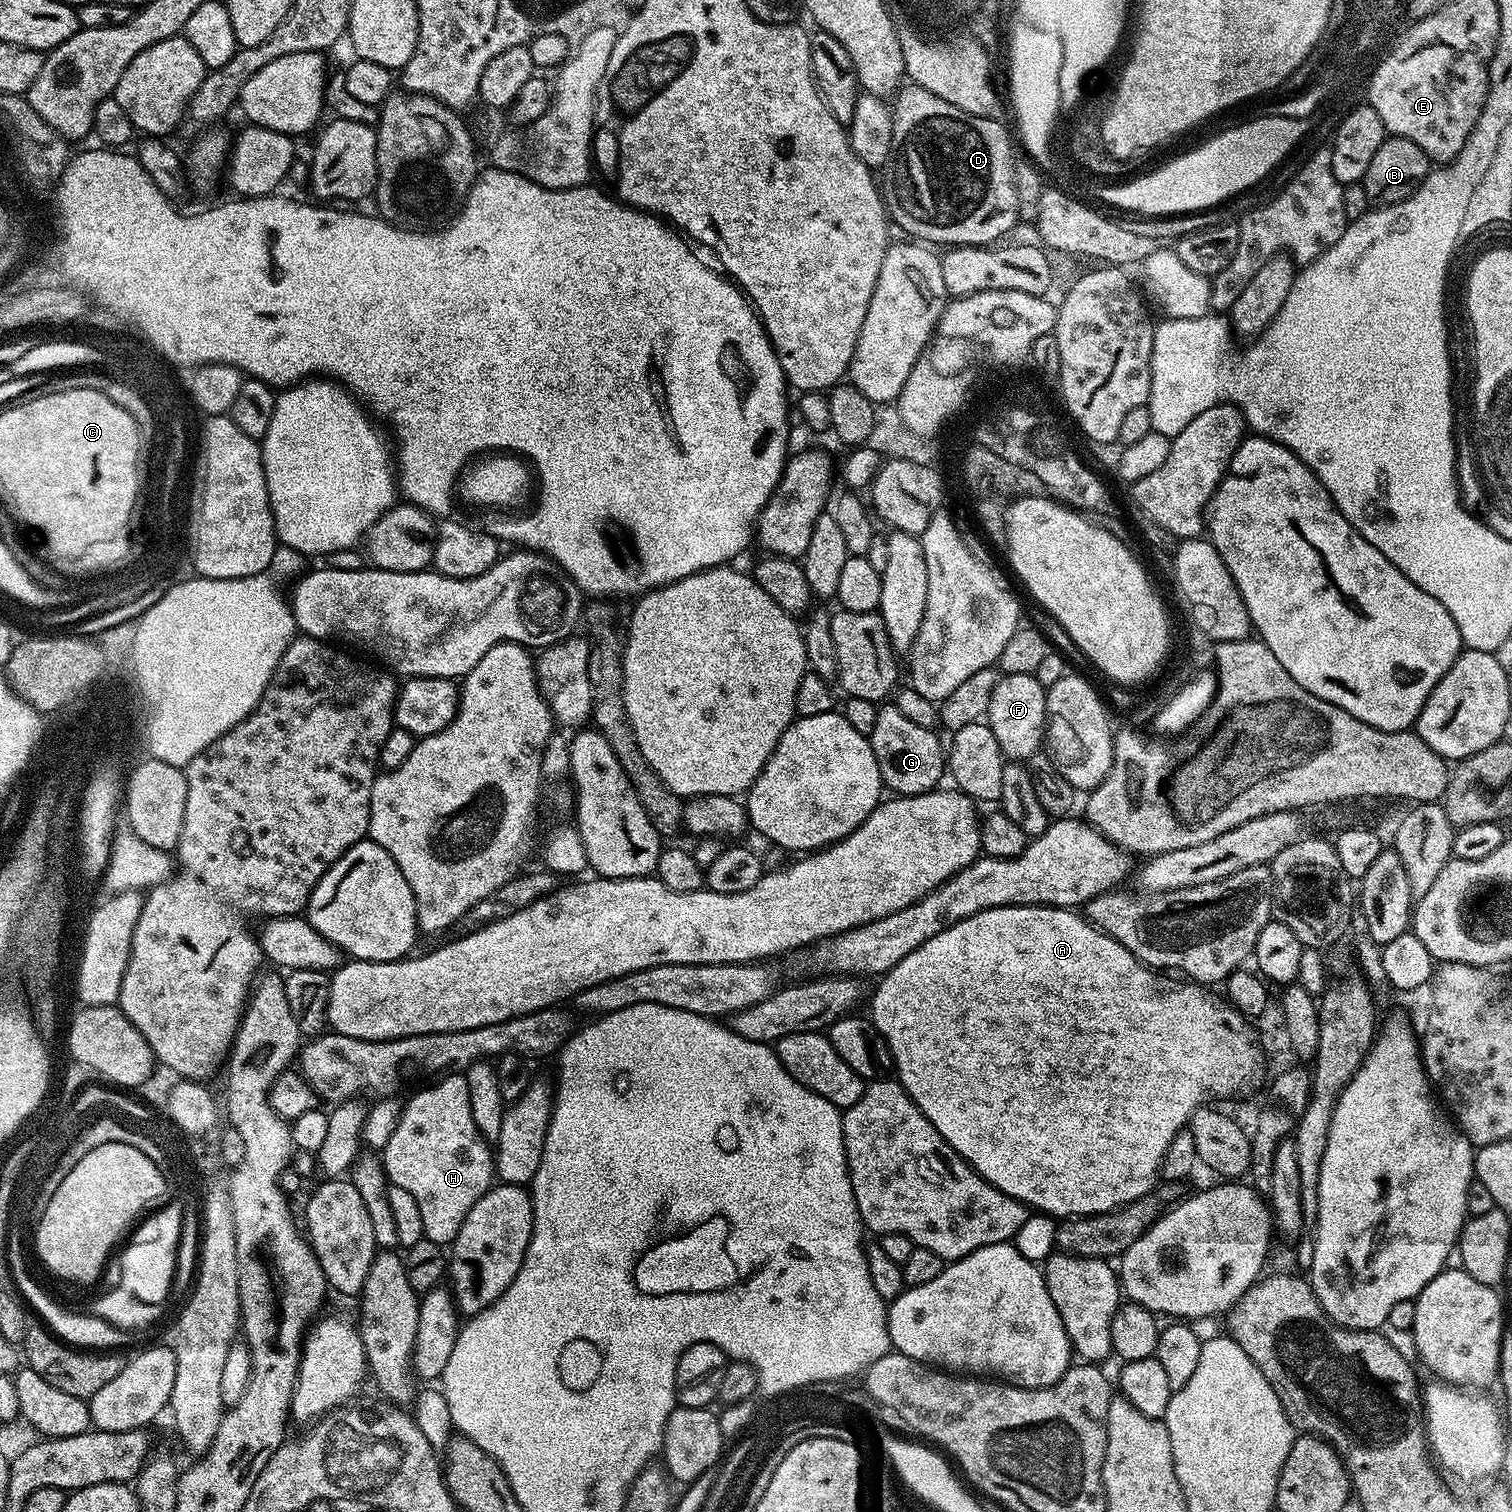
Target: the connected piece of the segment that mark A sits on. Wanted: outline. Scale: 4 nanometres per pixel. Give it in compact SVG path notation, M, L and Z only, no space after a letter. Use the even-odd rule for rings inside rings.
M1020 904L1019 906L1006 906L1005 908L991 908L982 910L973 916L967 916L965 920L959 920L957 924L949 924L941 930L934 938L930 938L918 950L906 954L898 966L894 966L890 971L879 977L876 993L872 996L872 1013L870 1019L872 1024L882 1034L882 1038L888 1044L888 1049L892 1055L892 1066L895 1079L899 1080L907 1092L908 1097L930 1118L934 1130L946 1138L946 1142L961 1156L970 1167L990 1186L994 1186L1010 1198L1018 1202L1031 1206L1037 1213L1044 1213L1053 1218L1075 1218L1078 1216L1097 1216L1103 1212L1112 1212L1116 1208L1121 1208L1124 1204L1134 1202L1138 1198L1148 1195L1157 1187L1160 1176L1160 1163L1166 1154L1166 1146L1170 1146L1170 1141L1174 1134L1185 1131L1188 1119L1194 1115L1197 1108L1203 1108L1209 1102L1219 1102L1221 1100L1231 1100L1245 1095L1249 1085L1257 1081L1257 1076L1266 1076L1266 1070L1260 1066L1260 1055L1256 1049L1256 1040L1253 1039L1252 1032L1245 1027L1244 1021L1247 1019L1232 1004L1229 1004L1223 995L1215 996L1211 987L1195 982L1185 982L1183 979L1171 980L1171 975L1161 974L1144 964L1122 942L1114 942L1100 928L1089 924L1087 919L1079 911L1070 908L1046 908L1043 904Z

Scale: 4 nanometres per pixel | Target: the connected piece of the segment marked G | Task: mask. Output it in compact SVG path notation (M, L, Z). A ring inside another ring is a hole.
M888 702L878 707L878 722L874 722L874 730L871 734L872 749L874 758L878 758L878 770L885 789L896 796L921 796L924 792L933 791L940 779L946 776L946 748L936 737L937 733L926 726L917 726L915 722L910 722L902 710L896 708L895 703Z

